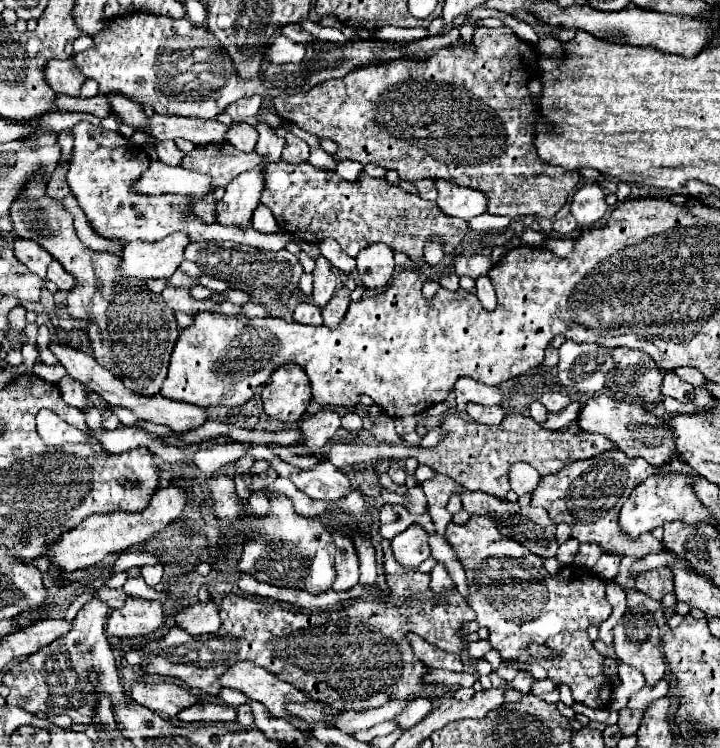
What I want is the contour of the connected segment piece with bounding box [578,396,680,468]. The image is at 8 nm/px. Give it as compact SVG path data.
M596 396L590 402L584 404L584 410L580 412L578 418L580 430L594 432L594 434L604 434L610 438L626 456L640 456L652 466L660 468L666 462L672 462L674 458L680 458L674 446L674 432L666 426L664 418L658 418L654 412L642 408L636 402L624 402L624 400L614 400L608 396Z

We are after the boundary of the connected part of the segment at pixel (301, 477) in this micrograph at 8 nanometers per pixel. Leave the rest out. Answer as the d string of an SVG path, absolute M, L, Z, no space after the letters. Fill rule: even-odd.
M270 454L270 462L280 476L290 478L294 486L312 500L338 500L352 492L348 484L348 476L330 462L320 462L308 470L290 466L272 454Z

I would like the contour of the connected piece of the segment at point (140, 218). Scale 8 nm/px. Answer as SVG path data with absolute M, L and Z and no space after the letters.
M78 122L74 128L74 158L68 170L68 184L72 194L76 196L80 208L86 214L90 226L102 236L114 242L122 242L122 246L134 240L156 242L166 238L168 234L184 230L192 242L200 240L232 240L238 244L256 246L262 250L282 250L288 242L294 242L290 234L260 234L254 228L236 228L236 226L220 226L206 224L198 220L192 212L192 198L188 196L142 196L132 190L132 184L148 170L150 158L144 148L132 144L132 140L122 134L110 132L102 126L92 126L90 122Z

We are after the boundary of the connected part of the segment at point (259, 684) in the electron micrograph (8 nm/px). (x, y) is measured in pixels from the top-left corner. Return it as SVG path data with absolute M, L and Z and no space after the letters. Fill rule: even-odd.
M238 662L238 664L230 666L220 676L220 684L246 694L250 700L262 702L270 710L272 716L286 718L290 724L298 726L300 730L308 730L312 726L312 724L298 720L298 718L294 718L286 712L288 702L306 704L306 702L312 702L312 700L308 696L304 696L292 684L282 682L280 678L276 678L274 674L266 672L264 668L260 668L252 662Z

